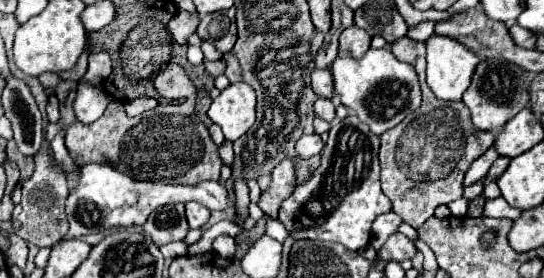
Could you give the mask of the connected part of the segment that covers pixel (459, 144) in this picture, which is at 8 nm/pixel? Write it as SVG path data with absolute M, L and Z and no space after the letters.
M405 37L393 43L391 51L399 61L415 67L423 91L423 103L403 123L381 135L381 189L391 199L393 211L413 229L419 229L439 205L447 205L463 195L465 171L493 145L495 135L473 127L465 103L445 103L433 95L425 83L425 43Z

